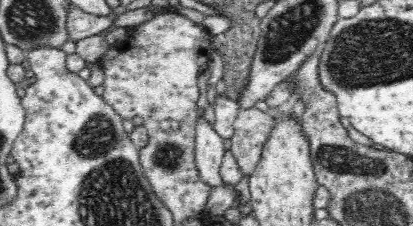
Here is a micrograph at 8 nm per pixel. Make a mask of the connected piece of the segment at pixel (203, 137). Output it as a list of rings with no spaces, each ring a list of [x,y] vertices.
[[[204,113],[199,115],[195,128],[194,158],[196,169],[205,184],[213,187],[225,187],[219,167],[225,153],[224,139],[214,130],[213,125],[204,119]]]

